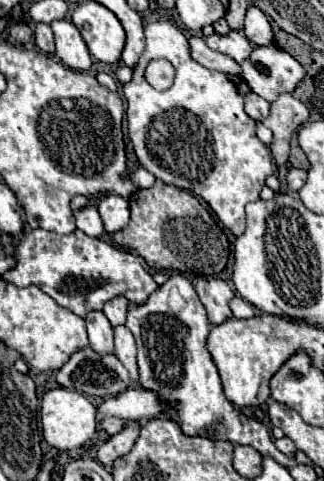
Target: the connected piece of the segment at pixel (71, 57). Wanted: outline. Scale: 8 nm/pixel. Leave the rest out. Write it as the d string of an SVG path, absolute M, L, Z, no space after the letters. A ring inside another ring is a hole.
M53 20L49 26L55 34L57 58L73 70L89 70L93 60L77 26L71 20Z

